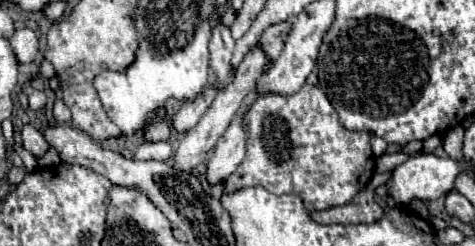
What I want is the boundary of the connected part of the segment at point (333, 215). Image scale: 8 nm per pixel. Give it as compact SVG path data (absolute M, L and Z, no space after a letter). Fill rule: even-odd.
M370 188L360 190L360 194L346 206L336 206L330 210L310 212L310 218L318 224L370 224L382 218L382 208L376 208L374 192Z

